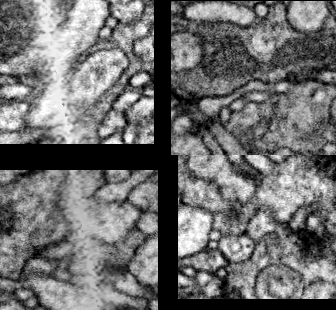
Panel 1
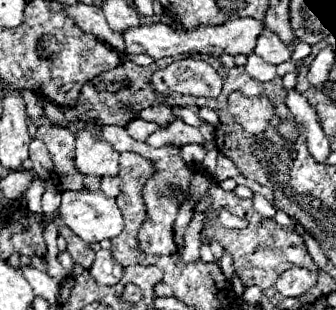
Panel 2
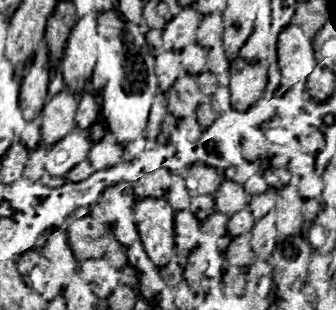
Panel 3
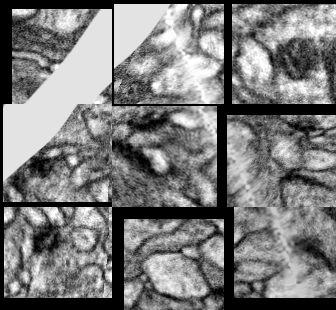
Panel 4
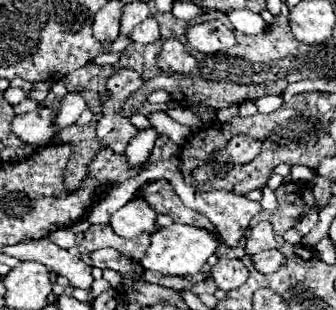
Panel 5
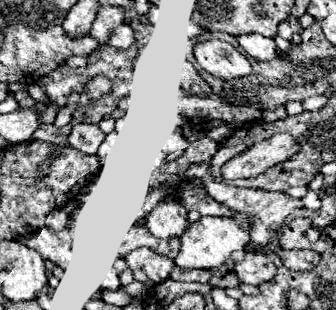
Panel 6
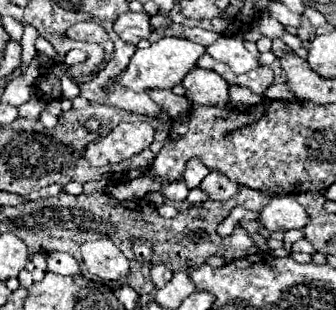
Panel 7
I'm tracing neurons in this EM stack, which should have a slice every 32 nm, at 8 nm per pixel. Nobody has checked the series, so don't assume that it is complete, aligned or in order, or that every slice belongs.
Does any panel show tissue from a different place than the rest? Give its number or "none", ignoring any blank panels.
3

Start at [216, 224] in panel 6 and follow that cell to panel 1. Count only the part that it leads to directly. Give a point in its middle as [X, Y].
[183, 232]

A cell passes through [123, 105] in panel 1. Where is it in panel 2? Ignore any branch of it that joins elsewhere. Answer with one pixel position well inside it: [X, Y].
[191, 119]

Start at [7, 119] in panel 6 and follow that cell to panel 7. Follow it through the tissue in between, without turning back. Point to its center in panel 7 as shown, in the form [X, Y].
[282, 212]

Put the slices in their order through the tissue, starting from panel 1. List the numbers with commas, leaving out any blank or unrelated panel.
1, 2, 4, 5, 6, 7

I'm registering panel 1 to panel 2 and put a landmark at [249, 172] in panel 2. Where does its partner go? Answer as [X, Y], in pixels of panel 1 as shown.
[227, 88]

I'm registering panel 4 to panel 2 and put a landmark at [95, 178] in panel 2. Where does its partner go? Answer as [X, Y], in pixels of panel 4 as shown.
[207, 259]

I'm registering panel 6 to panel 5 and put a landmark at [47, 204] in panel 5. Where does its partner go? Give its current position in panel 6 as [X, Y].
[11, 199]

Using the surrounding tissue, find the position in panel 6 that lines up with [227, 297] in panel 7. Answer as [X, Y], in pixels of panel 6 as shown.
[53, 29]

